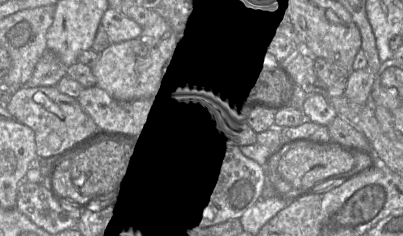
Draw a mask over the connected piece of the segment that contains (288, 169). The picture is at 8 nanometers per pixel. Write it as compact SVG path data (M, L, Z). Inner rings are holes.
M299 144L291 146L280 159L278 172L283 180L298 190L289 192L295 195L333 175L352 170L354 165L355 159L347 152Z

